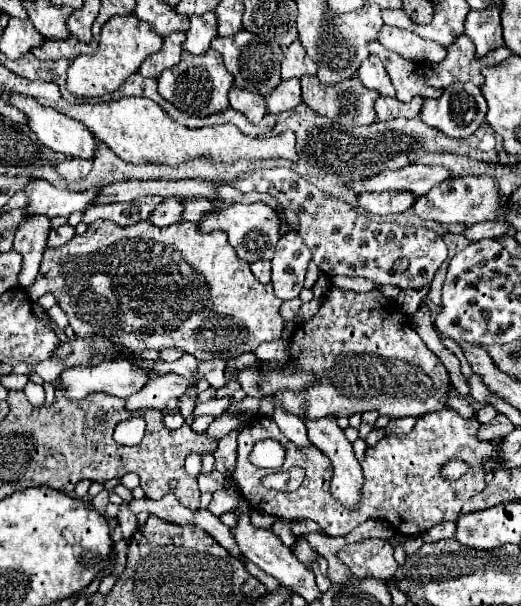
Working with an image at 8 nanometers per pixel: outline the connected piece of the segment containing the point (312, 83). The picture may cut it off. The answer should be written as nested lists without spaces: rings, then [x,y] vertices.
[[[304,76],[300,78],[302,82],[302,102],[314,110],[320,116],[326,116],[334,122],[346,124],[346,126],[368,126],[376,120],[376,112],[374,112],[374,102],[378,98],[376,90],[368,90],[356,76],[348,78],[344,82],[338,84],[322,84],[316,76]]]

